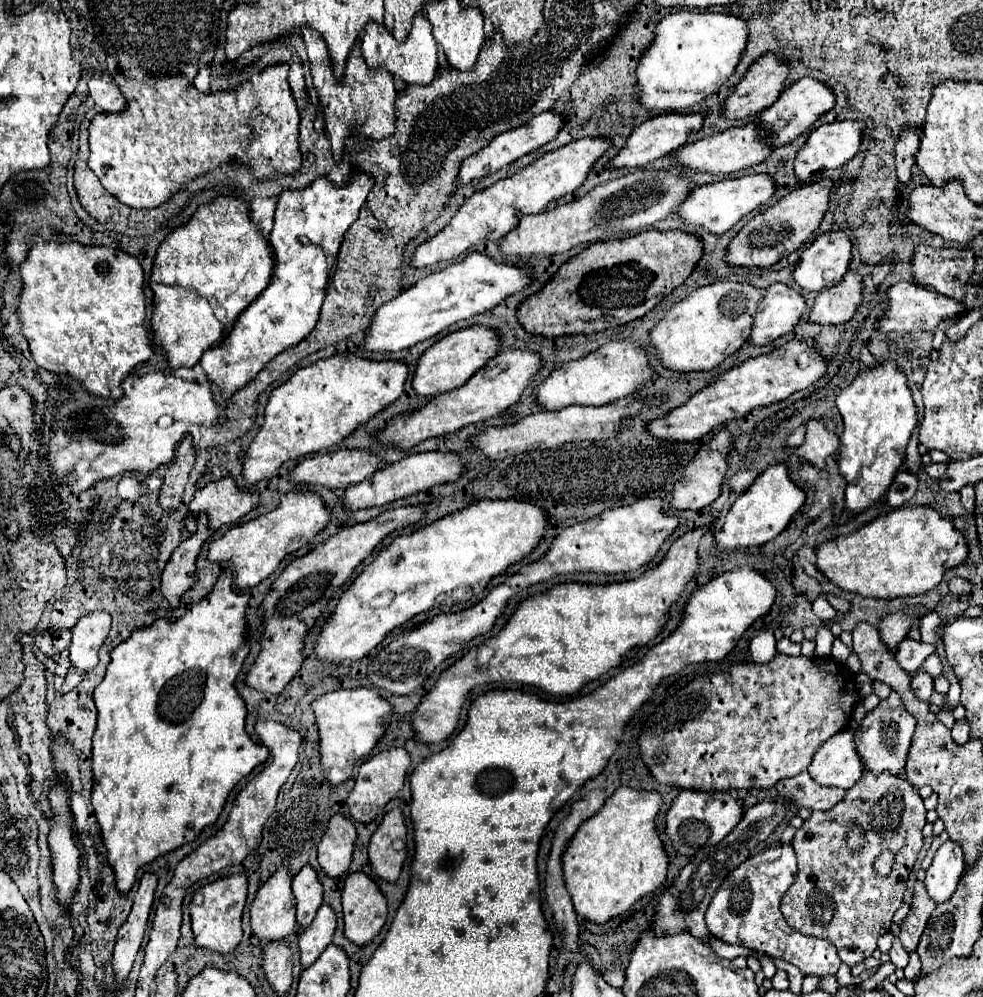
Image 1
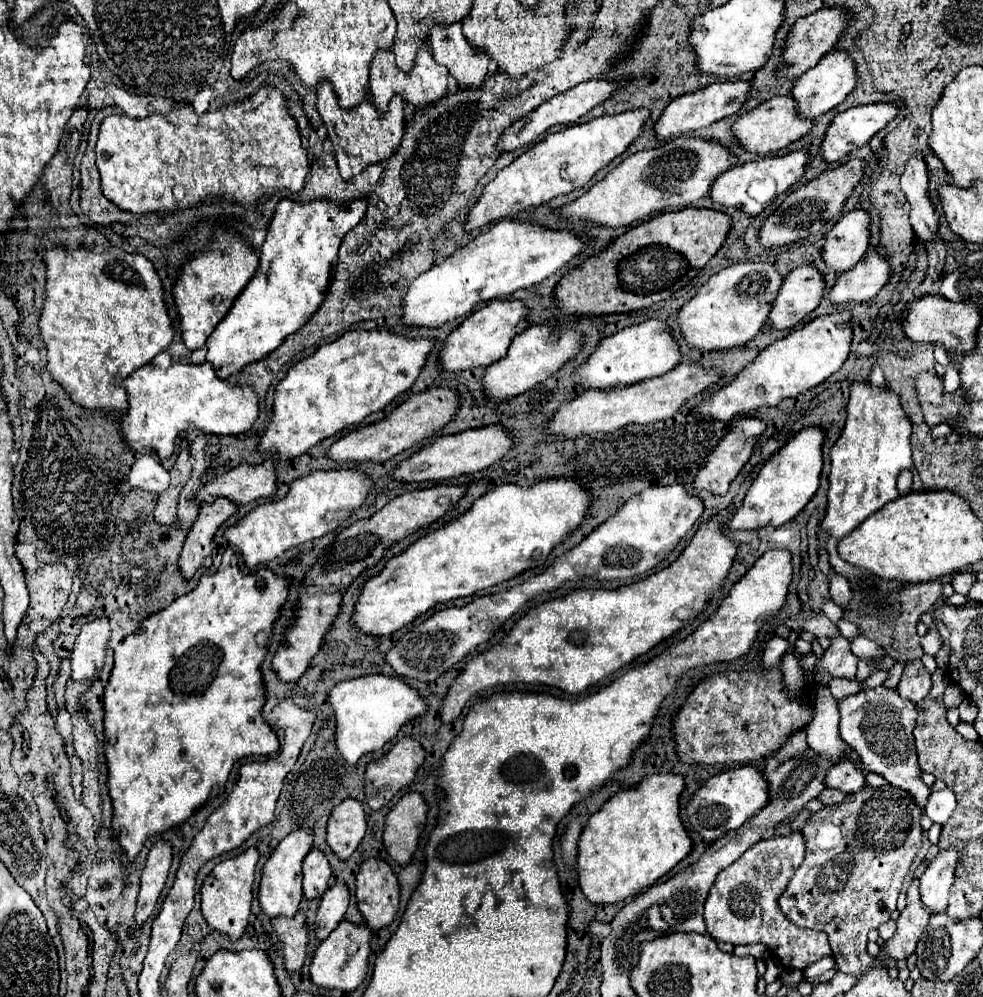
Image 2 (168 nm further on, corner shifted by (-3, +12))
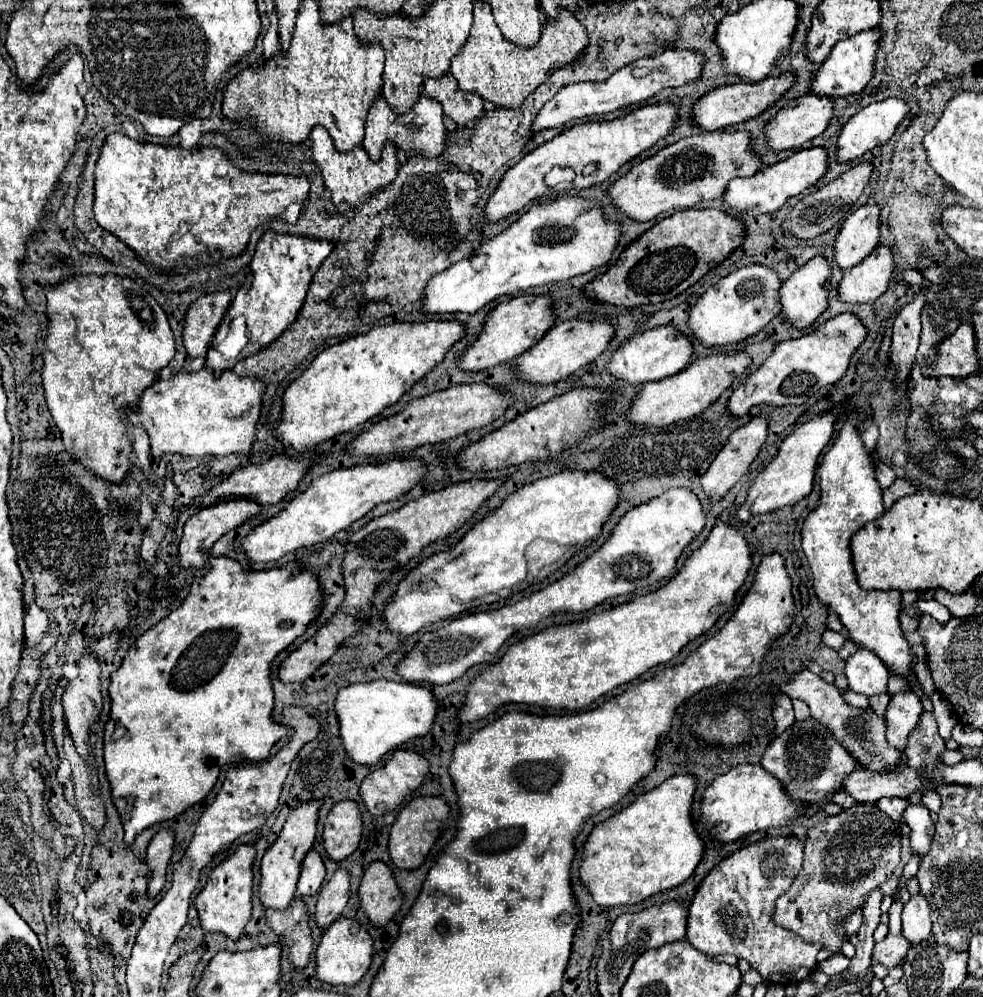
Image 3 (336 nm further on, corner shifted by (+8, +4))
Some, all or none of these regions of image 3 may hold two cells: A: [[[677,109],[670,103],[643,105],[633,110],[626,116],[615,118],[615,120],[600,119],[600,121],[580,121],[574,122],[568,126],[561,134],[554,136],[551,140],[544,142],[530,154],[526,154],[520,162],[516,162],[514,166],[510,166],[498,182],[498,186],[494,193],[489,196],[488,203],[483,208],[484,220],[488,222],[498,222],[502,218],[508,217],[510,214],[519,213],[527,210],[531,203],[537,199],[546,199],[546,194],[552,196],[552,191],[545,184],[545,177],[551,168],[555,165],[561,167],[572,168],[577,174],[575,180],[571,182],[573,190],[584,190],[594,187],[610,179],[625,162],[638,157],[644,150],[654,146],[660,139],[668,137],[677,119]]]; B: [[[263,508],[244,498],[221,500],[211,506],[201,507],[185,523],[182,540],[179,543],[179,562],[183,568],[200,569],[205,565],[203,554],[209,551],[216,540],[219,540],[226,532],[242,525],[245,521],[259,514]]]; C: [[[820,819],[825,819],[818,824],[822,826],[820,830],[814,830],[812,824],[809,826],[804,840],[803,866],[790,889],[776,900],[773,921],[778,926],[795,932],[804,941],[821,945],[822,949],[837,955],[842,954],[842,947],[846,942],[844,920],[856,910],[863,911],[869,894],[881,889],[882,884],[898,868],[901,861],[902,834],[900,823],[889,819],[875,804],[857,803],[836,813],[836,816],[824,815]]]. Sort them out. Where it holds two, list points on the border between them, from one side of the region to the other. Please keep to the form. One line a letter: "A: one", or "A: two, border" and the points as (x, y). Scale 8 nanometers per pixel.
A: one
B: one
C: one

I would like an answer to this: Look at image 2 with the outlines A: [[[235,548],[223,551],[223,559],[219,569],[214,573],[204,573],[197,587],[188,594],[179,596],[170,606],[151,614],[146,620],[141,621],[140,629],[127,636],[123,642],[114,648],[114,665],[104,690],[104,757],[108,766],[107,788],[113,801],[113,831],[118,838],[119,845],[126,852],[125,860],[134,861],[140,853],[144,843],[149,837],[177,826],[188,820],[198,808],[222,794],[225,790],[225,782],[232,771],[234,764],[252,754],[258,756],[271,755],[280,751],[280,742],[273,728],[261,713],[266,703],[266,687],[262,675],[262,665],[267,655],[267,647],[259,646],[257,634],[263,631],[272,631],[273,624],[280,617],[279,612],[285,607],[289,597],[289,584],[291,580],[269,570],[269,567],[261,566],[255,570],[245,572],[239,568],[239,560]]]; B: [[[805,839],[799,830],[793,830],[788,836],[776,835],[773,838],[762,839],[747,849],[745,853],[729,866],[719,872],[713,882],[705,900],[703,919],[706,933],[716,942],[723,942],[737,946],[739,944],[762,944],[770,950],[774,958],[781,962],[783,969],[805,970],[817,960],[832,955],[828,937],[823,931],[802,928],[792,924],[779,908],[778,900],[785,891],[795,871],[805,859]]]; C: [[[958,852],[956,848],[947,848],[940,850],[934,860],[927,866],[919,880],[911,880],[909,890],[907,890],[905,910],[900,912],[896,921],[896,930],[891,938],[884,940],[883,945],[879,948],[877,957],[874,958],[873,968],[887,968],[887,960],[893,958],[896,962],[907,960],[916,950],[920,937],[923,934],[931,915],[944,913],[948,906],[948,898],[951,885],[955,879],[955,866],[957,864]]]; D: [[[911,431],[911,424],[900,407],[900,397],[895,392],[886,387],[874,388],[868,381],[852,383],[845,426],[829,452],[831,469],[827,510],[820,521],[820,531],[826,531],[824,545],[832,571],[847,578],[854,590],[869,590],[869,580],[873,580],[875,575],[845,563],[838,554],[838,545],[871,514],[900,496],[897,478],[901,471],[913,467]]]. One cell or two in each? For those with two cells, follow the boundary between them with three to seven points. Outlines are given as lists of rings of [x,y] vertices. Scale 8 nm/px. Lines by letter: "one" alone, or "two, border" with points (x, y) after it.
A: one
B: one
C: two, border (918, 880), (919, 901), (930, 915)
D: one

